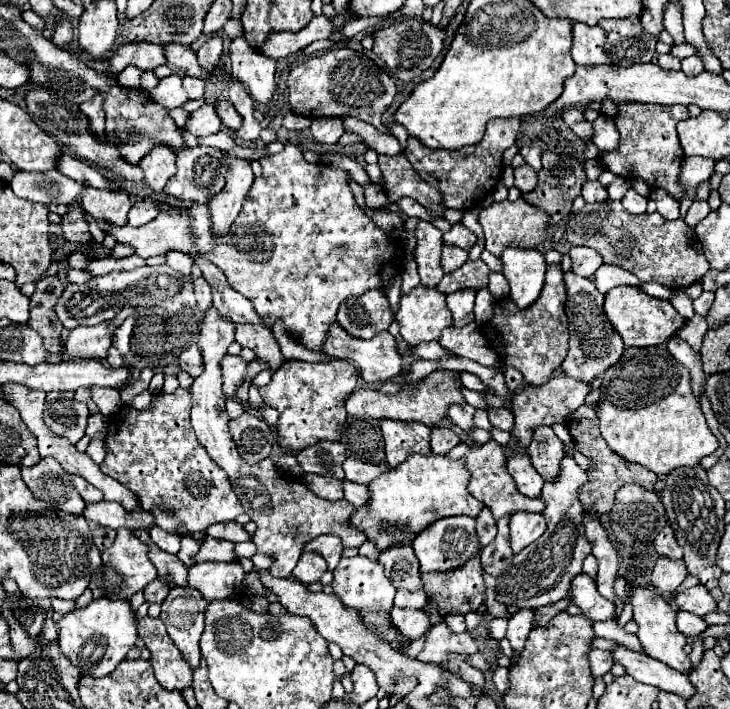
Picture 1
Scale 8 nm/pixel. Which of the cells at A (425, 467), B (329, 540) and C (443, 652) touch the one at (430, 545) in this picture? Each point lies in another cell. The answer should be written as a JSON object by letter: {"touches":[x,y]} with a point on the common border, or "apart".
{"A":{"touches":[439,519]},"B":"apart","C":"apart"}

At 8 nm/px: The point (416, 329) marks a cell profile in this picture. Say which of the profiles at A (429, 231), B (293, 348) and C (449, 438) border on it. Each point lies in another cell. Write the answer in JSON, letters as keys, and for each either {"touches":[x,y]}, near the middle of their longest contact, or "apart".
{"A":{"touches":[427,287]},"B":"apart","C":"apart"}

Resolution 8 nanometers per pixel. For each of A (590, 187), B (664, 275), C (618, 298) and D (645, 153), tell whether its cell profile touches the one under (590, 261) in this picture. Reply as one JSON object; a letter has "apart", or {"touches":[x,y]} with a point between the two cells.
{"A":"apart","B":{"touches":[592,249]},"C":"apart","D":"apart"}

